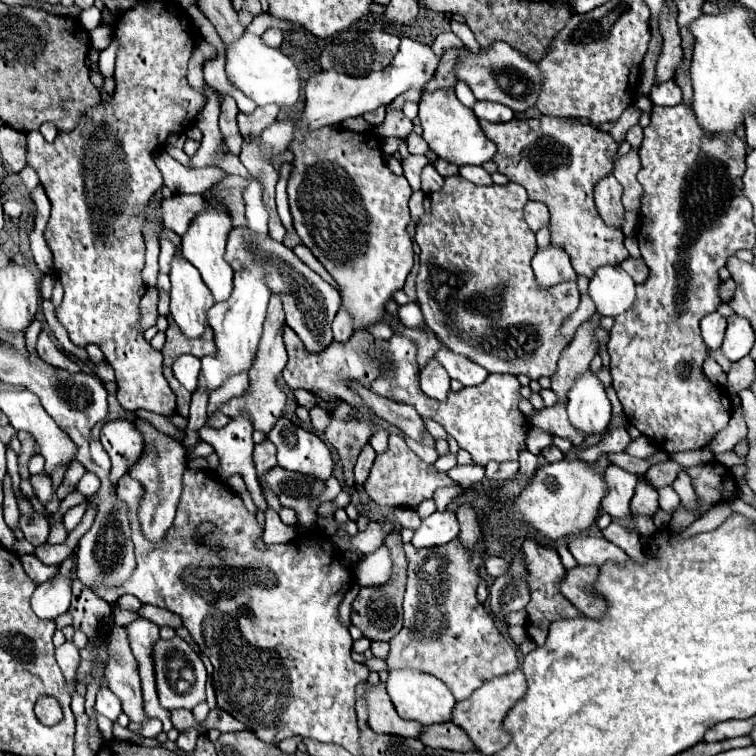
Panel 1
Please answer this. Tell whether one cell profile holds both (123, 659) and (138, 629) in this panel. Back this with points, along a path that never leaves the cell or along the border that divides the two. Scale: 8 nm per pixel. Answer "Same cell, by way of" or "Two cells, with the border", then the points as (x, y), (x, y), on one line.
Two cells, with the border (126, 627), (133, 656), (136, 658), (136, 661), (138, 662), (138, 671), (140, 676), (140, 683), (142, 686), (144, 703)

